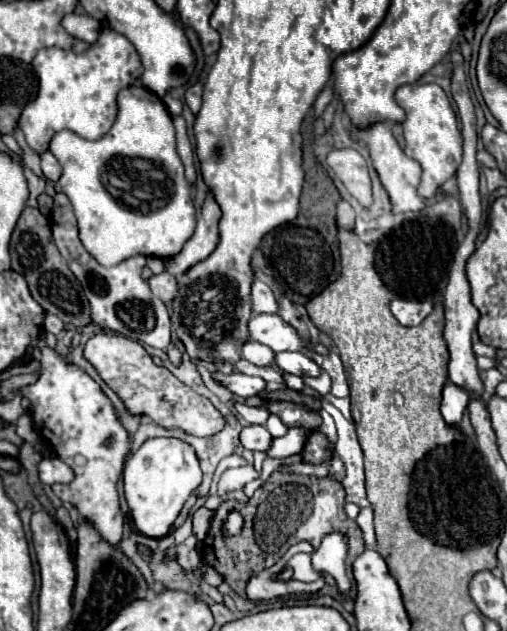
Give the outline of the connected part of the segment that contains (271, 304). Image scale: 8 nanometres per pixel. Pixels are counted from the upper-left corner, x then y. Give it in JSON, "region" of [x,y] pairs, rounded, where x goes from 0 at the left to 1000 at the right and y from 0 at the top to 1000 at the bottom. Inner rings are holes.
{"region":[[[503,444],[495,450],[495,485],[499,485],[499,498],[542,498],[546,494],[546,479],[538,463],[527,456],[527,450],[519,450],[515,444]]]}

